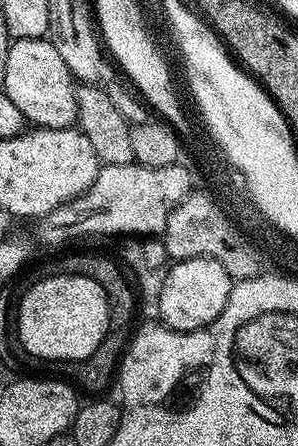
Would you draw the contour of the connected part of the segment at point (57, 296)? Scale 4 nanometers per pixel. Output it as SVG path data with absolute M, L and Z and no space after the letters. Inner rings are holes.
M60 275L35 281L18 302L16 341L26 353L42 361L82 361L110 330L110 301L105 291L87 277Z

